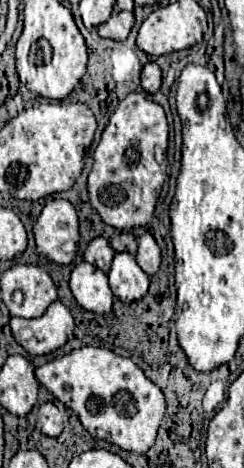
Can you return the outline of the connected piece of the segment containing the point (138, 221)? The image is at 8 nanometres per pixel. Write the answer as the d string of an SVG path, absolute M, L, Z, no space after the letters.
M138 92L128 94L118 104L94 150L94 166L88 176L92 208L106 224L130 230L150 222L156 208L156 192L164 182L164 168L156 162L154 150L160 147L166 151L168 133L166 114L160 104Z

